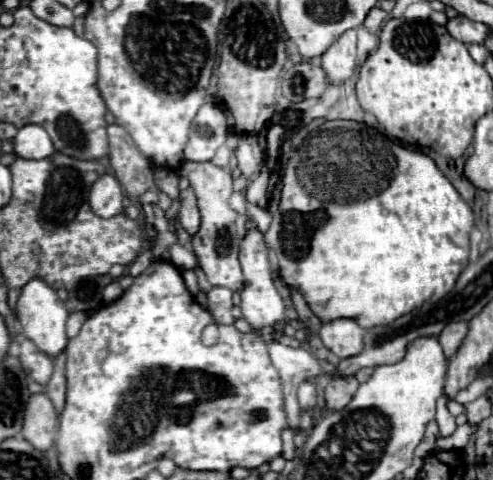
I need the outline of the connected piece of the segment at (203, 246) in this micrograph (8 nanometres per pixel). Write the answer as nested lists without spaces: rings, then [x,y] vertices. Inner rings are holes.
[[[185,161],[179,169],[179,175],[187,177],[191,183],[191,189],[197,195],[197,207],[201,213],[201,225],[199,231],[193,235],[193,251],[197,255],[199,267],[205,271],[211,285],[221,285],[231,291],[239,291],[245,285],[241,265],[237,261],[239,255],[239,241],[233,241],[231,227],[235,225],[237,213],[229,207],[229,197],[233,193],[233,177],[229,167],[217,167],[213,163],[193,163]]]

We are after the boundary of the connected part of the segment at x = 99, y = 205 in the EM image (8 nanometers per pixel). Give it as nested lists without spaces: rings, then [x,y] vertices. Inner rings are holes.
[[[105,173],[101,175],[89,193],[89,205],[99,217],[113,217],[123,211],[123,191],[119,181],[111,175]]]

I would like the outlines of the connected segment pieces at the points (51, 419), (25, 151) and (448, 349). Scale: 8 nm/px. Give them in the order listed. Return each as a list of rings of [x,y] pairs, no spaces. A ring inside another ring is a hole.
[[[31,395],[27,409],[25,409],[25,421],[23,421],[23,437],[37,449],[37,451],[49,451],[55,433],[57,433],[57,421],[59,415],[47,395]]]
[[[25,125],[13,137],[13,153],[23,159],[45,159],[55,153],[55,147],[39,125]]]
[[[449,323],[449,325],[441,331],[439,343],[443,345],[443,351],[445,351],[445,357],[447,357],[447,359],[455,357],[455,353],[457,353],[457,349],[461,347],[467,331],[469,331],[469,325],[467,325],[467,323]]]

